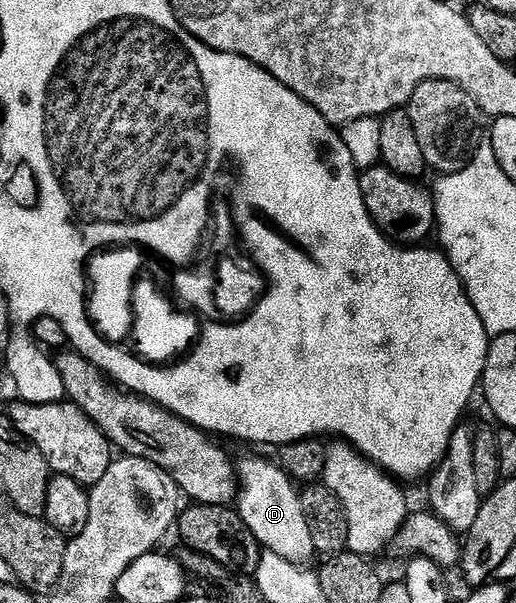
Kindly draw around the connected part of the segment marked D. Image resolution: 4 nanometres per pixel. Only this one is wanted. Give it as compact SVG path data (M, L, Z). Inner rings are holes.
M250 456L247 460L237 461L240 487L236 511L265 551L280 554L280 558L288 558L288 562L293 564L309 565L309 560L315 559L316 553L312 533L309 532L308 522L304 518L299 489L286 471L273 459L270 460Z

